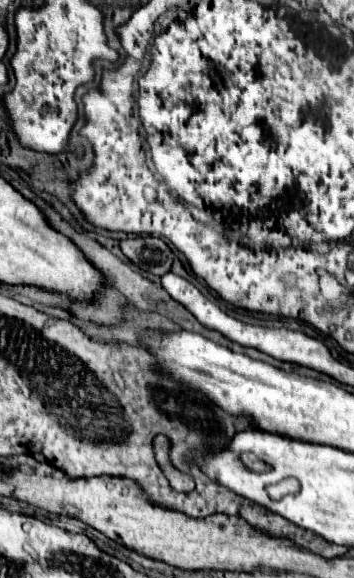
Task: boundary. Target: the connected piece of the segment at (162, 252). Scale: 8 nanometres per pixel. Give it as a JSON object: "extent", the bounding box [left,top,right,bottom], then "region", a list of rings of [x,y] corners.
{"extent":[120,237,174,275],"region":[[[156,237],[126,239],[126,241],[120,241],[120,249],[138,269],[148,271],[152,275],[168,273],[174,261],[174,253],[166,245],[166,241]]]}

